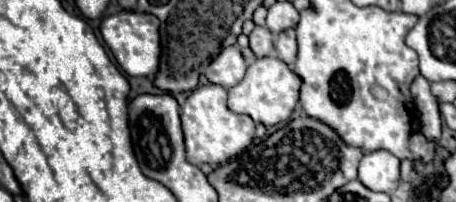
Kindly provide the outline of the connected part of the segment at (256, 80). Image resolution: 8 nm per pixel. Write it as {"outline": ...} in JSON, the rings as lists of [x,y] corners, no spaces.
{"outline":[[[258,58],[254,64],[248,66],[242,82],[228,90],[228,108],[232,112],[250,116],[254,122],[262,122],[264,126],[288,122],[298,104],[300,86],[302,86],[300,76],[294,74],[282,60]]]}

